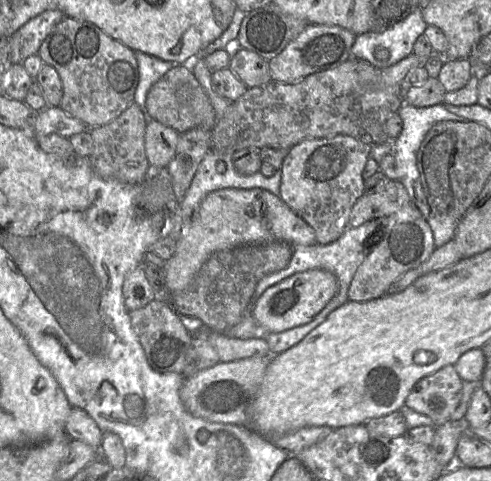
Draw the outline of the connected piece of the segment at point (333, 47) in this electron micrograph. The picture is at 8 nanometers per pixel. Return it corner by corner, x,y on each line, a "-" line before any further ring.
308,24
277,56
269,61
272,81
295,83
313,73
335,68
350,58
356,35
337,25

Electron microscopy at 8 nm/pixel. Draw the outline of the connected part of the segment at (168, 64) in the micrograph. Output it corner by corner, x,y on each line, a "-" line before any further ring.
135,51
135,57
138,65
139,81
134,94
134,102
143,111
147,123
151,119
145,105
149,89
169,69
178,64
171,61
162,60
140,51

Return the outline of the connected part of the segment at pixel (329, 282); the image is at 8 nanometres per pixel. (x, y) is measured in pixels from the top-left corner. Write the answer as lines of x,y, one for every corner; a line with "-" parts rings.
322,269
296,273
268,288
255,302
252,315
265,333
279,333
312,321
336,295
338,281

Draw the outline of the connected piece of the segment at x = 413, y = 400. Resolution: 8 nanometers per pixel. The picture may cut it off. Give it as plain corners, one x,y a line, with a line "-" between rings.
454,365
445,366
435,373
419,380
408,394
405,406
428,416
435,426
440,426
450,420
451,415
460,403
463,380
458,375

